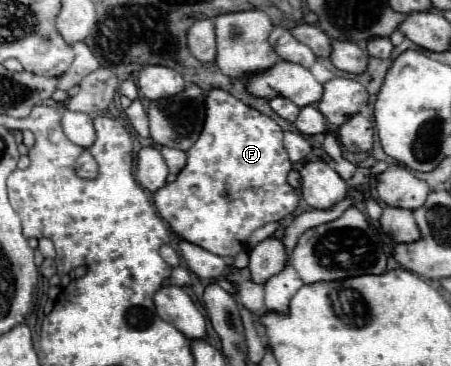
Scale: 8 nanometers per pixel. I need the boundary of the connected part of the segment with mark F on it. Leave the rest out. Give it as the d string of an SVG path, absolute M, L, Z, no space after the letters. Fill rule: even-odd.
M213 88L205 94L205 124L199 140L187 150L185 168L177 174L175 182L165 184L153 194L153 202L177 236L217 256L233 258L245 248L253 230L269 222L279 222L297 210L299 194L287 184L291 166L293 164L283 146L281 126L273 118L243 104L233 94Z

